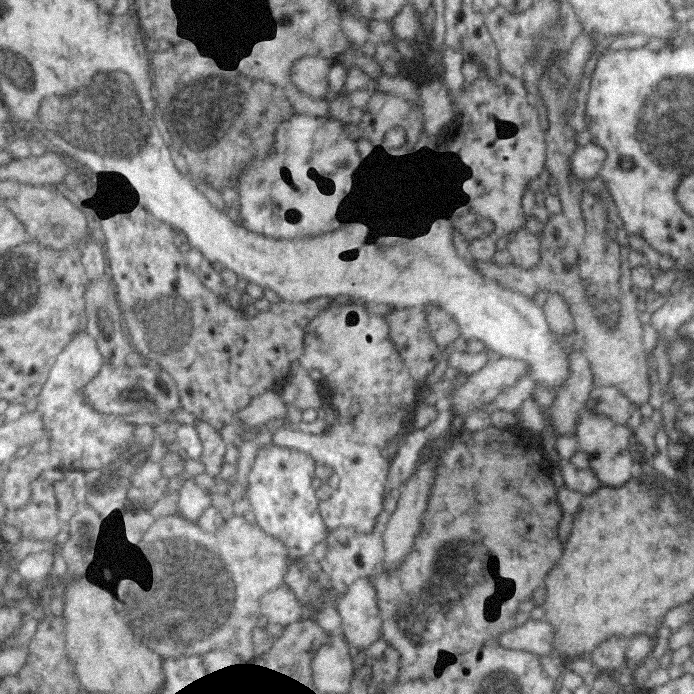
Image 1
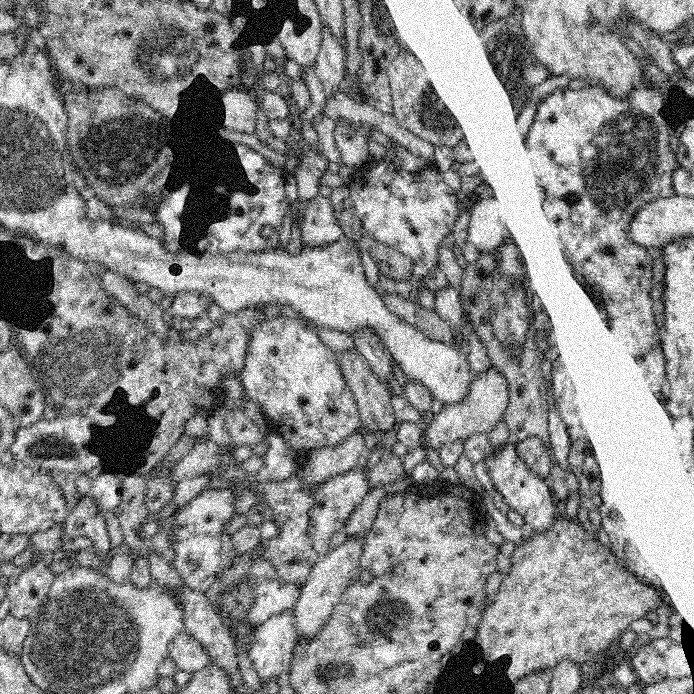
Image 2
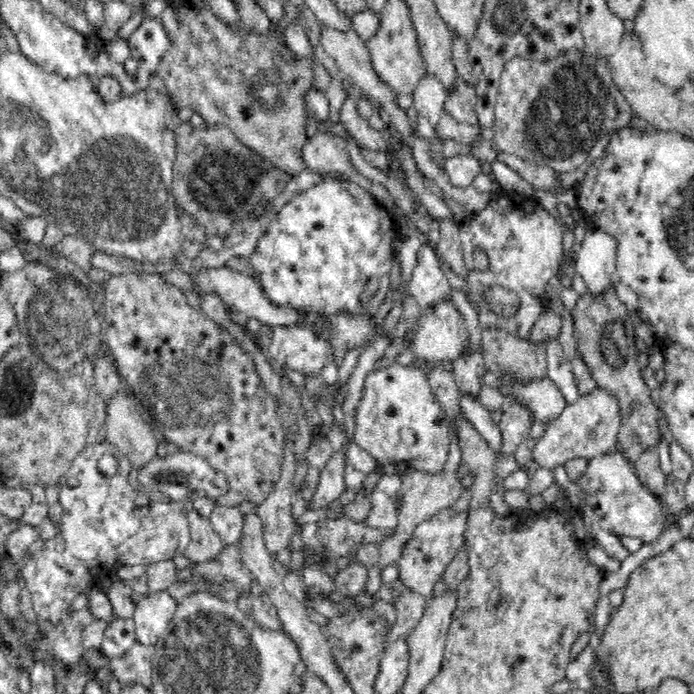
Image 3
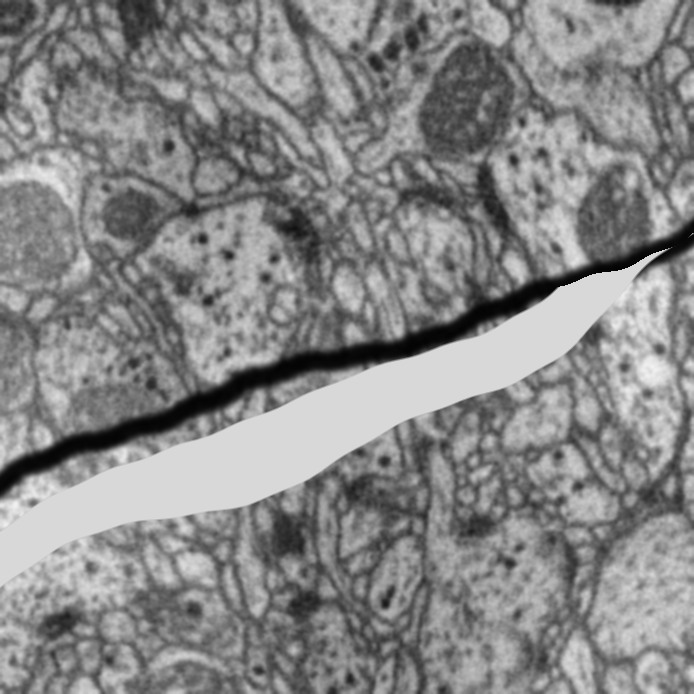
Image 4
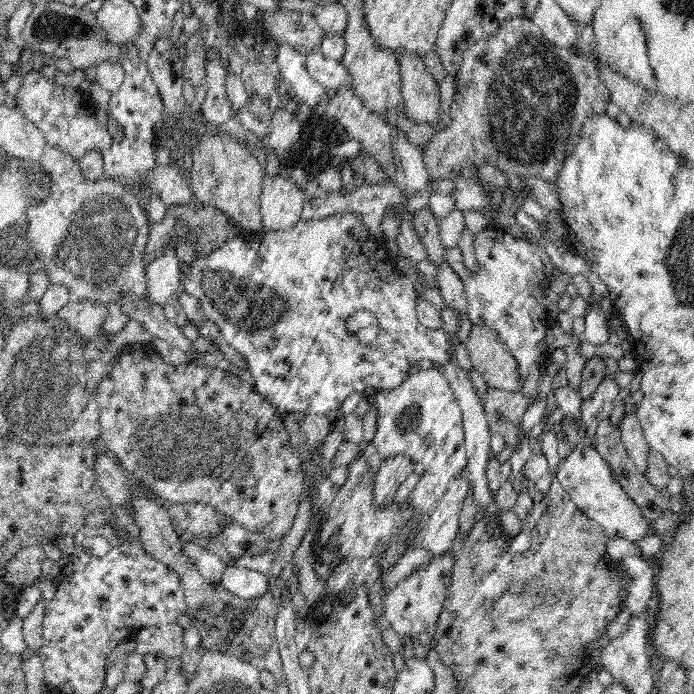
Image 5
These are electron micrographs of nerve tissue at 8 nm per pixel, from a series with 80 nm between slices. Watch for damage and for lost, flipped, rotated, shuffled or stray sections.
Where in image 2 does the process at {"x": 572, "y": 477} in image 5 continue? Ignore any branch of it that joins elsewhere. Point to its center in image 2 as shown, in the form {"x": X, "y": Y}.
{"x": 522, "y": 490}

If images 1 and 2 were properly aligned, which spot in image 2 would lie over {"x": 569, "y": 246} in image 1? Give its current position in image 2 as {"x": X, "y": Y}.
{"x": 481, "y": 292}

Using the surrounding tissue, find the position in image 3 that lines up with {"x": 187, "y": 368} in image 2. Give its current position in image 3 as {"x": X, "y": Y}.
{"x": 292, "y": 411}

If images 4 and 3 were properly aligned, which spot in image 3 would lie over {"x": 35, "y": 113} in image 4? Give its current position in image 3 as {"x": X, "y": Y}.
{"x": 147, "y": 65}

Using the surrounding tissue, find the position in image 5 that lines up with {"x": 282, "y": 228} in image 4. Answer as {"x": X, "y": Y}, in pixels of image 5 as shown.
{"x": 351, "y": 253}

